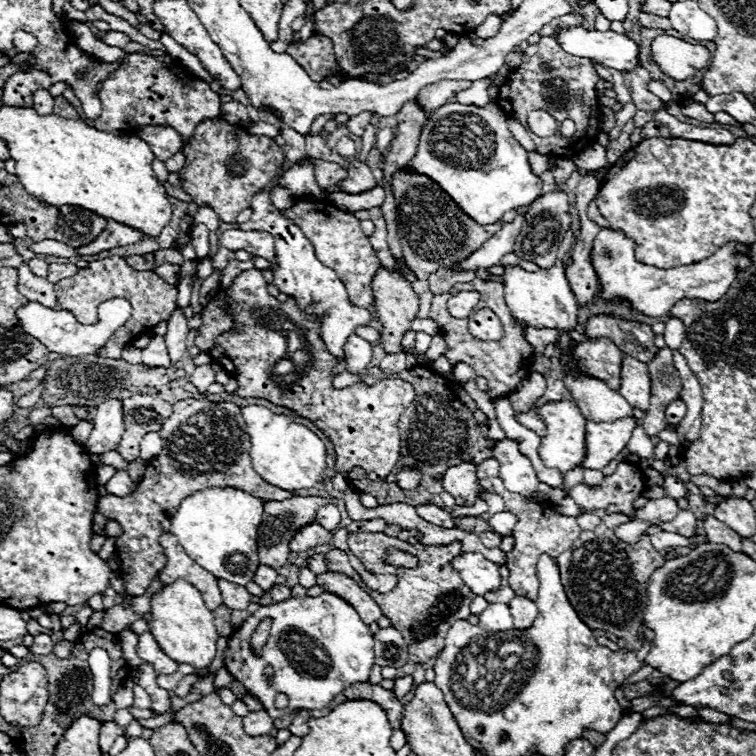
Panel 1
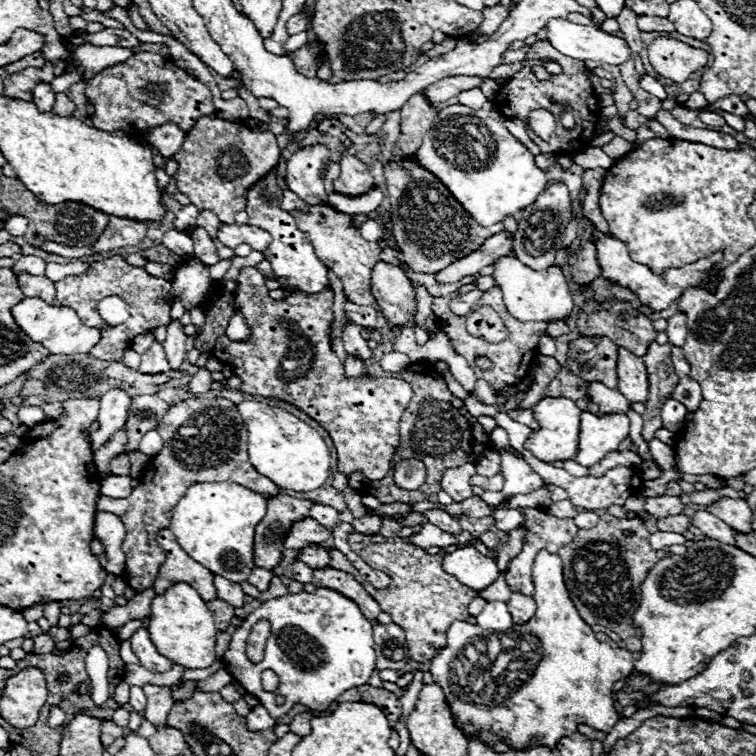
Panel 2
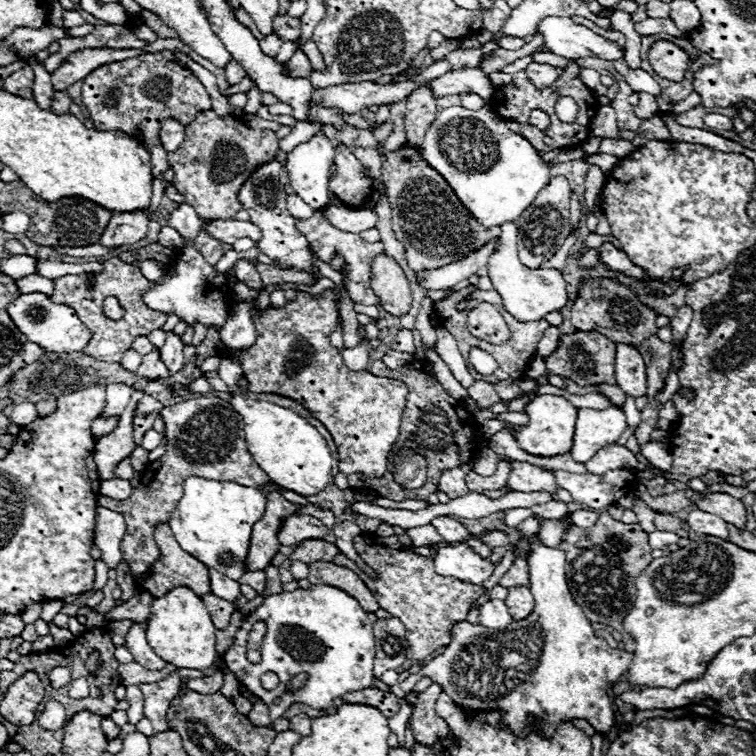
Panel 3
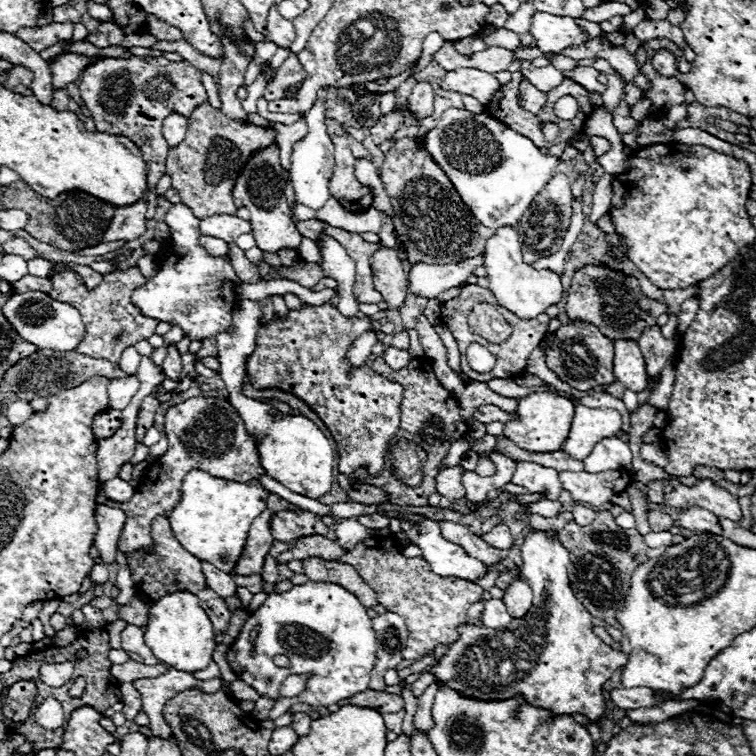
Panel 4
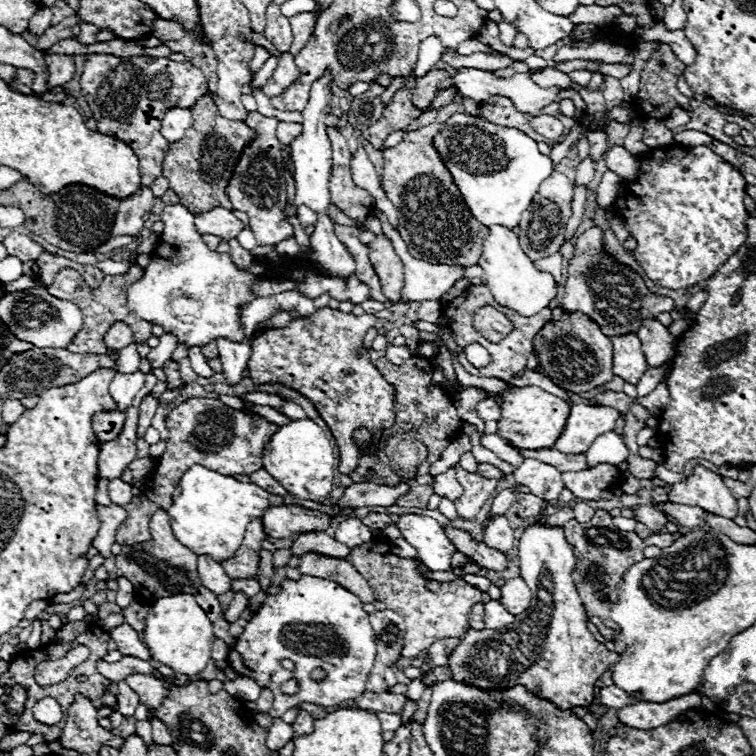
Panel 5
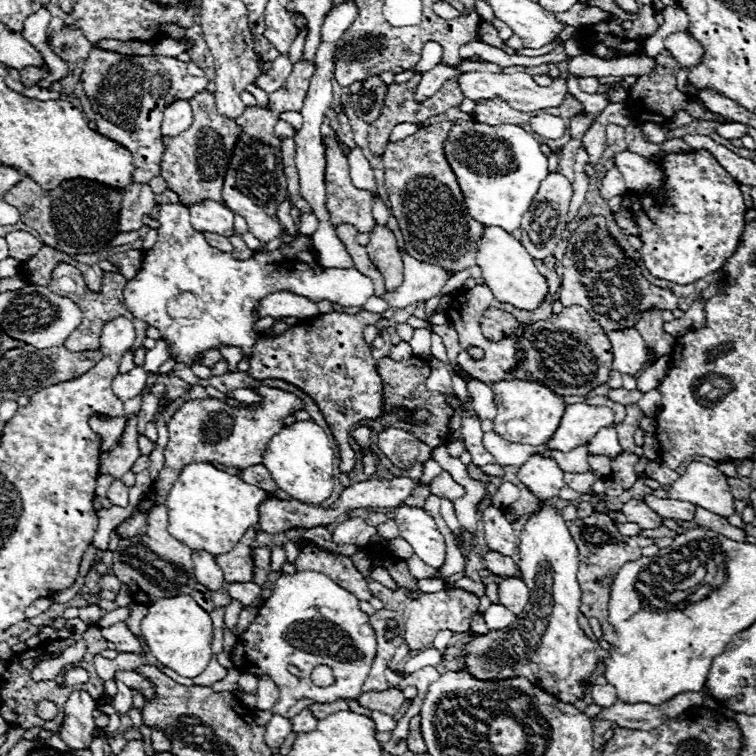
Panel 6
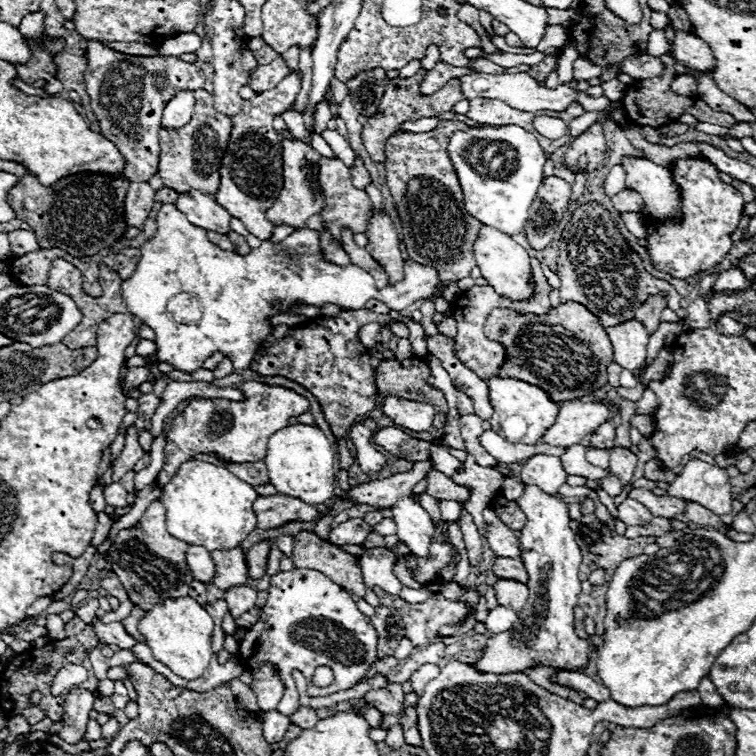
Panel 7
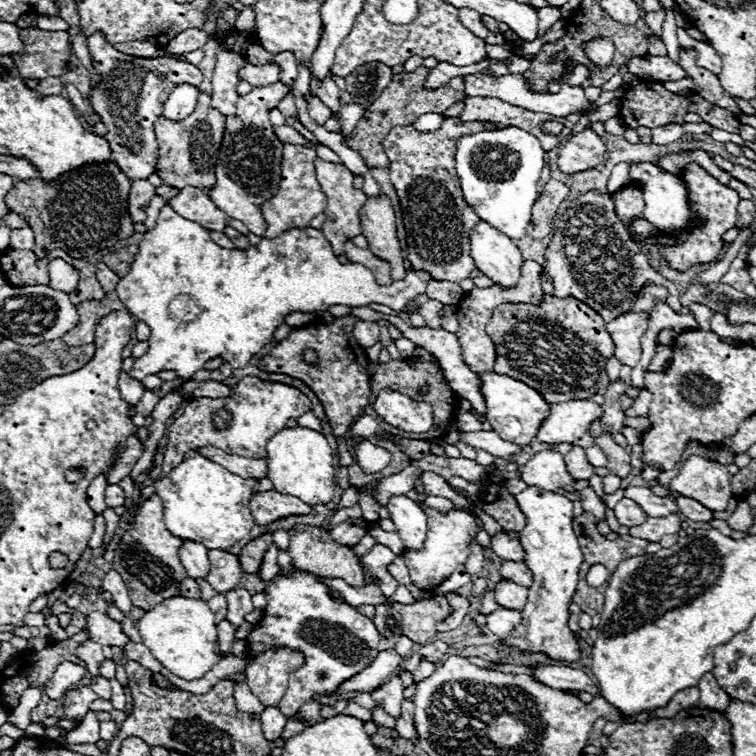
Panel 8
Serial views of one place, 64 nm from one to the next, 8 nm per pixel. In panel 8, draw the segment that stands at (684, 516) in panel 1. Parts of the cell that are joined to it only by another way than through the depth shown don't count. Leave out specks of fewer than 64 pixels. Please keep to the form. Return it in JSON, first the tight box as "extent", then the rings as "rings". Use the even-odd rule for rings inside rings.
{"extent":[614,498,646,528],"rings":[[[624,498],[620,500],[616,506],[614,506],[614,512],[616,512],[616,518],[622,526],[628,526],[632,528],[634,524],[642,524],[642,520],[646,520],[646,512],[642,512],[642,508],[630,500],[630,498]]]}

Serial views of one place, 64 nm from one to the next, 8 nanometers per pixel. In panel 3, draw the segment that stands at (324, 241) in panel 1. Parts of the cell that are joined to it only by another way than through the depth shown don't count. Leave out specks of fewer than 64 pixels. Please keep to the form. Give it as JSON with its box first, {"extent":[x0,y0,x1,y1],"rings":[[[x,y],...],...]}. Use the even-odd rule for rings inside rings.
{"extent":[296,210,384,306],"rings":[[[314,210],[314,216],[312,216],[312,218],[296,220],[296,226],[298,226],[298,230],[308,238],[308,242],[310,242],[314,254],[316,254],[322,262],[330,264],[332,258],[334,258],[334,254],[340,254],[340,256],[342,256],[342,260],[344,260],[344,264],[346,264],[346,272],[348,272],[348,276],[346,276],[346,288],[348,288],[348,292],[350,292],[350,298],[352,298],[356,304],[366,304],[366,306],[368,306],[368,304],[374,304],[374,306],[380,304],[378,296],[376,296],[376,294],[372,292],[372,288],[370,288],[370,266],[372,266],[374,256],[378,256],[378,252],[384,252],[384,244],[382,244],[382,242],[370,244],[370,242],[362,240],[358,234],[354,234],[354,232],[342,232],[342,230],[338,230],[336,226],[332,226],[332,224],[324,218],[324,214],[322,214],[320,210]]]}

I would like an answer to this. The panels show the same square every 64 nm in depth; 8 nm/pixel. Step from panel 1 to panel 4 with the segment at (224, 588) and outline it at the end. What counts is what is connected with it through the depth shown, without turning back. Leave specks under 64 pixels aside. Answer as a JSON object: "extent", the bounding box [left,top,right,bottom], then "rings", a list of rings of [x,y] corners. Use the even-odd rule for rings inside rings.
{"extent":[202,562,238,598],"rings":[[[202,562],[202,570],[204,570],[204,576],[206,576],[206,586],[212,588],[220,598],[236,596],[238,586],[234,584],[234,578],[232,576],[220,572],[216,566],[212,566],[208,562]]]}

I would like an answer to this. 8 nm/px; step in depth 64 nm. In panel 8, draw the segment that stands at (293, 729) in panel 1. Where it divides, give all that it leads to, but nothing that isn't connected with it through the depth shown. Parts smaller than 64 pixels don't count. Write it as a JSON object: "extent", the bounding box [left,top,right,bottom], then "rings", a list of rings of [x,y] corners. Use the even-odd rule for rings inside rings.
{"extent":[300,700,322,724],"rings":[[[314,700],[306,702],[306,704],[300,708],[300,716],[302,716],[306,722],[310,722],[310,724],[320,722],[320,720],[322,720],[322,718],[320,718],[320,704],[314,702]]]}

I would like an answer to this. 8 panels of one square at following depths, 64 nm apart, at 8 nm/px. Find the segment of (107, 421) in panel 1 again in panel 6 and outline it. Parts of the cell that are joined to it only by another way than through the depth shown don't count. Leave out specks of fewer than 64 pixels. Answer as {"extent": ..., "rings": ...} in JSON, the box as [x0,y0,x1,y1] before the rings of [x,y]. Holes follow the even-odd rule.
{"extent":[112,366,148,402],"rings":[[[138,366],[134,370],[130,370],[128,374],[118,374],[112,380],[114,394],[126,402],[126,400],[140,394],[140,390],[146,386],[146,378],[148,378],[148,372],[144,368],[138,368]]]}

